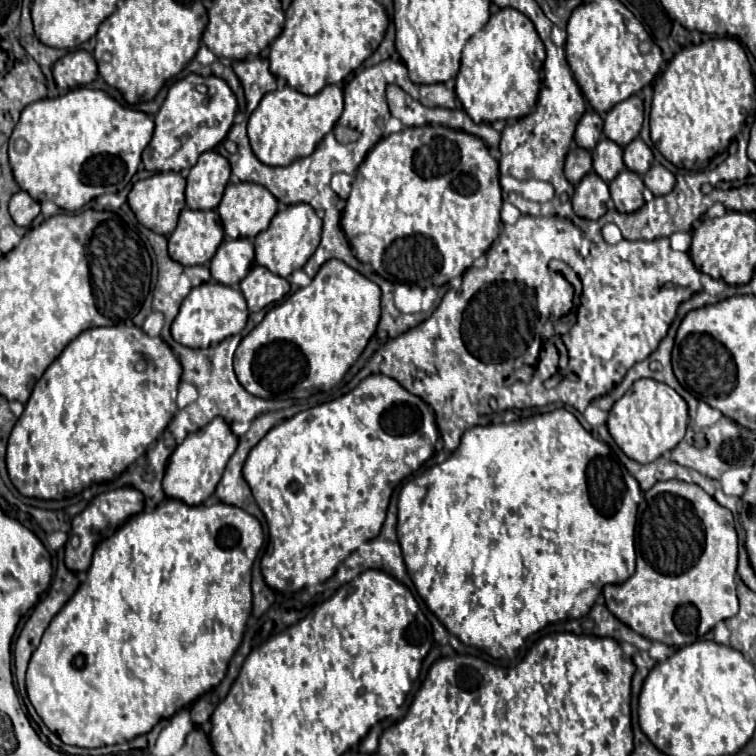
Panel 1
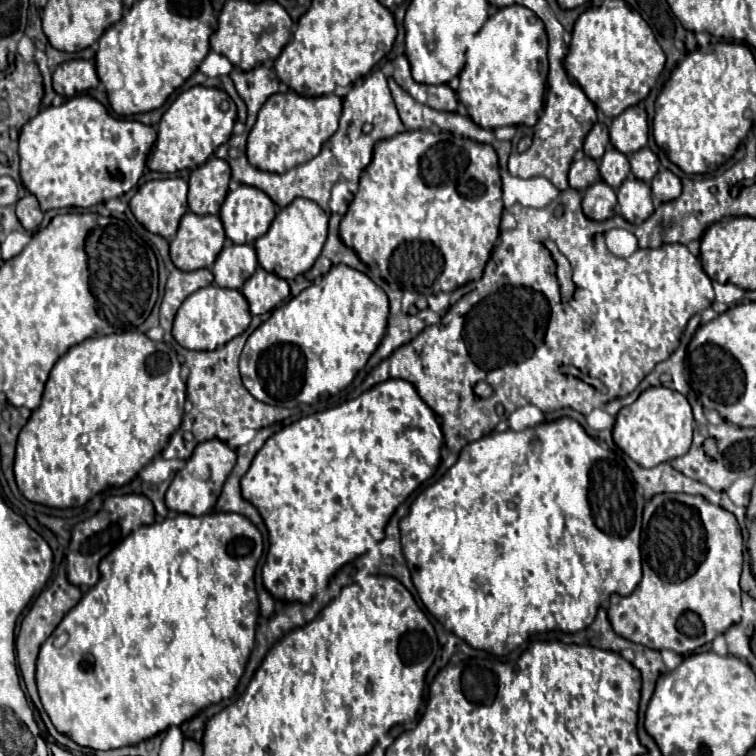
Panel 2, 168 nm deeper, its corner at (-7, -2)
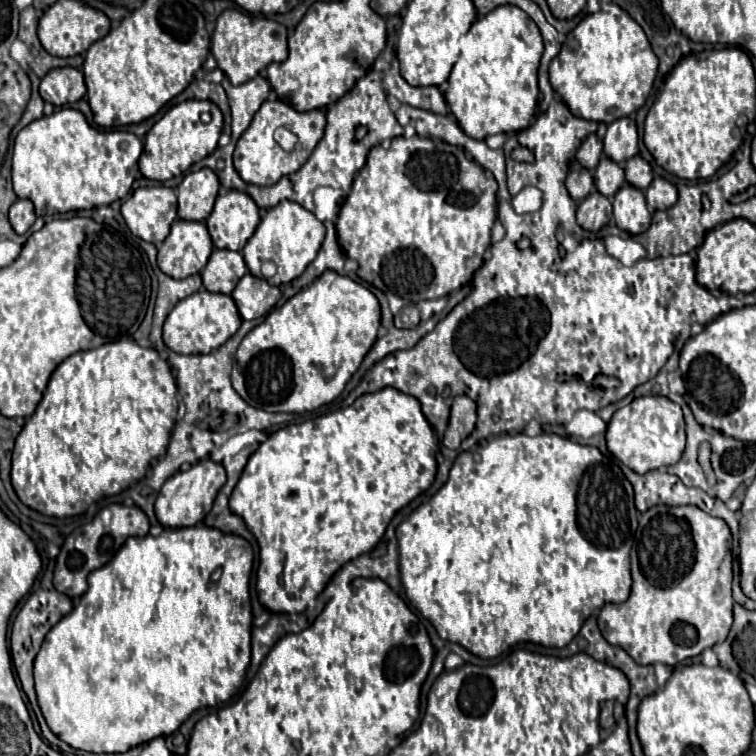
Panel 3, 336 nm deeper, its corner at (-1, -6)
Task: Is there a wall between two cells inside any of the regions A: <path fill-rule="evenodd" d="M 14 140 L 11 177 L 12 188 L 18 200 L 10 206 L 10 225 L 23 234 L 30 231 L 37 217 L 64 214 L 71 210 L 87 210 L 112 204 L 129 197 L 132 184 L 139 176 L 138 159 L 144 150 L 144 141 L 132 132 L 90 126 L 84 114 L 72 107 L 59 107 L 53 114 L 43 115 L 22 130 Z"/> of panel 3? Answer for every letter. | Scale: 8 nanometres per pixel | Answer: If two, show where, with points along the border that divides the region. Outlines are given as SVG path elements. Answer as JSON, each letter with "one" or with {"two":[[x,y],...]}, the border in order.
{"A":{"two":[[18,199],[27,198],[33,204],[33,210],[37,216]]}}

